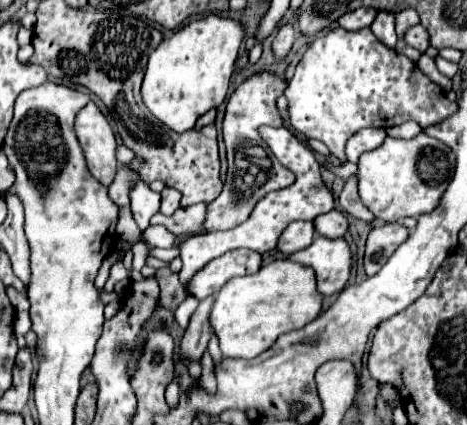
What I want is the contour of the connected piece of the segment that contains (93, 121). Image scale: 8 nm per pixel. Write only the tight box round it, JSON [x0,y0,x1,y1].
[75,101,117,185]

